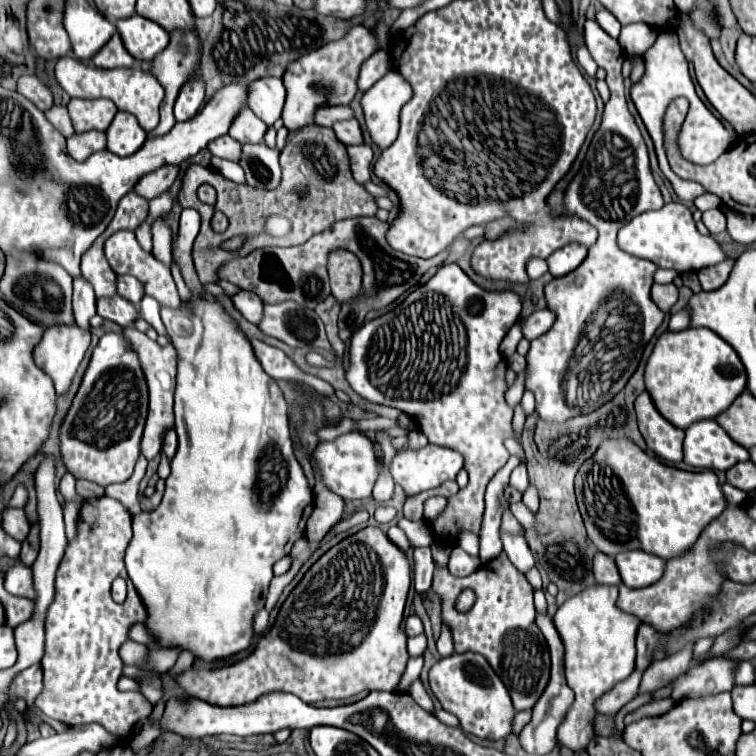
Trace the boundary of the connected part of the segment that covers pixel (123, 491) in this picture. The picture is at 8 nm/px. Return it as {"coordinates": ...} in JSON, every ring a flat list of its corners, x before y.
{"coordinates":[[139,455,133,475,131,475,125,483,109,485,109,487,105,489,105,495,119,499,119,501,121,501,121,503,123,503,123,505,133,513,133,515,137,515,137,513,141,511,137,491,139,491,139,481,141,481,141,479,143,479,143,475,145,475,145,469,147,469,147,459,145,459,143,455]]}

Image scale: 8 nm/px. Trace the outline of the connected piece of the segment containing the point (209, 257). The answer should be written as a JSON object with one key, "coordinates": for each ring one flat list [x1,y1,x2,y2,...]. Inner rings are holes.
{"coordinates":[[315,125,315,127,303,127,303,131,289,133,287,147,281,151,281,171,283,171,281,185,273,191,261,191,261,189,253,189,249,185,237,187,237,183,225,179,213,167,189,165,189,169,185,171,185,177,183,177,179,203,183,207,193,207,201,213,199,235,193,244,193,261,195,261,199,281,203,285,219,281,219,267,223,267,229,259,233,259,233,253,227,253,225,249,221,249,221,243,235,235,249,233,249,239,239,249,239,257,247,257,251,251,265,247,265,245,275,245,275,247,303,245,307,239,329,229,337,221,351,219,351,217,373,217,379,211,375,197,353,179,347,147,335,137,335,131,329,127],[203,183,209,183,211,187,215,187,215,191,217,191,215,207,199,201,197,187],[215,209,223,211,229,219,229,227,225,233,215,233,209,225],[269,215,287,217,291,221,289,235,285,235,285,237,265,235,263,225]]}

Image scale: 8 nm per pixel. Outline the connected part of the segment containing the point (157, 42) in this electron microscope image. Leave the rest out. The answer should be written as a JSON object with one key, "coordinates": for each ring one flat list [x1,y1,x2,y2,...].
{"coordinates":[[141,15,117,21,117,31,137,61,153,61,169,45,169,33]]}

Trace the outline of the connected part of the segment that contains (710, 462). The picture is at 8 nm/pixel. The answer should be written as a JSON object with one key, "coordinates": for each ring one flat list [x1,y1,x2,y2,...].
{"coordinates":[[715,419,693,423,693,427,689,427,685,433,683,461,691,467,727,471,735,463,751,457,749,451,735,443]]}

